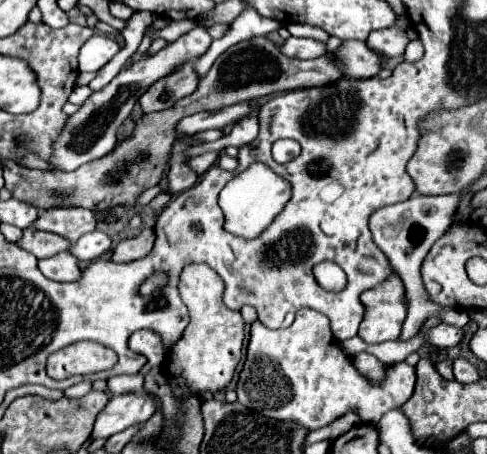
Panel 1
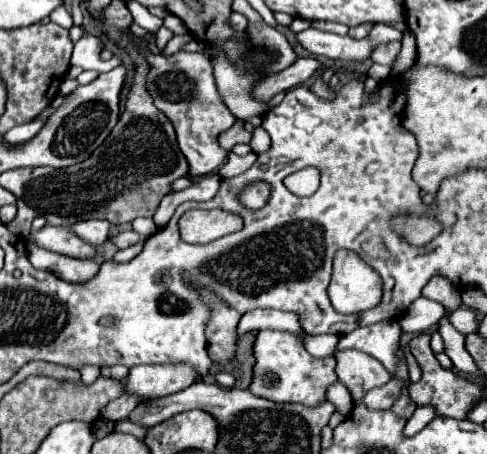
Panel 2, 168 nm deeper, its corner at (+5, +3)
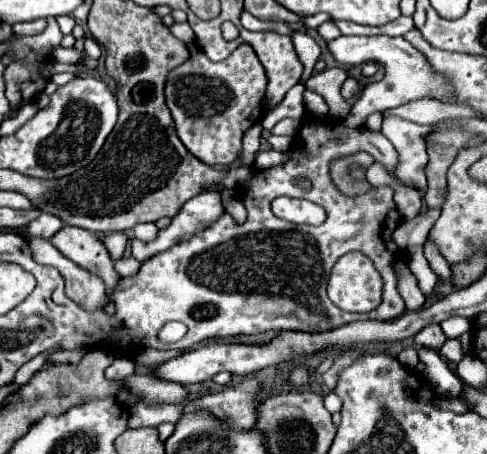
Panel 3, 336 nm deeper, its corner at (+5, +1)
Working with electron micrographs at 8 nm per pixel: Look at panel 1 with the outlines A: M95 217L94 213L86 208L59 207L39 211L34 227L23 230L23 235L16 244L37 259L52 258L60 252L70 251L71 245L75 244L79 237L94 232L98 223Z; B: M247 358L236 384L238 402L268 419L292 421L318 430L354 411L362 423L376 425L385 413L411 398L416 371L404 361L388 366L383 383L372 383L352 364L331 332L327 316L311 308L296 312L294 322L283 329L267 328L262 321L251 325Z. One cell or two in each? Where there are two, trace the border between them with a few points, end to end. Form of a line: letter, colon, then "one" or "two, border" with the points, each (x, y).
A: two, border (34, 228), (58, 233), (72, 244)
B: one

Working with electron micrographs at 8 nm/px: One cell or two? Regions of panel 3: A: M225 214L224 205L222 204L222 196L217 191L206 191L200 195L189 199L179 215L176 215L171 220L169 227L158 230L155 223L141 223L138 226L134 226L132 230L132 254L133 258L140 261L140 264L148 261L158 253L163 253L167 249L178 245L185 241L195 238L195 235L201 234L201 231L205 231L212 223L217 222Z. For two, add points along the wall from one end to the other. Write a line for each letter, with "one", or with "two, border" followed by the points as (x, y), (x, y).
A: two, border (159, 230), (152, 240), (145, 241), (133, 237)

